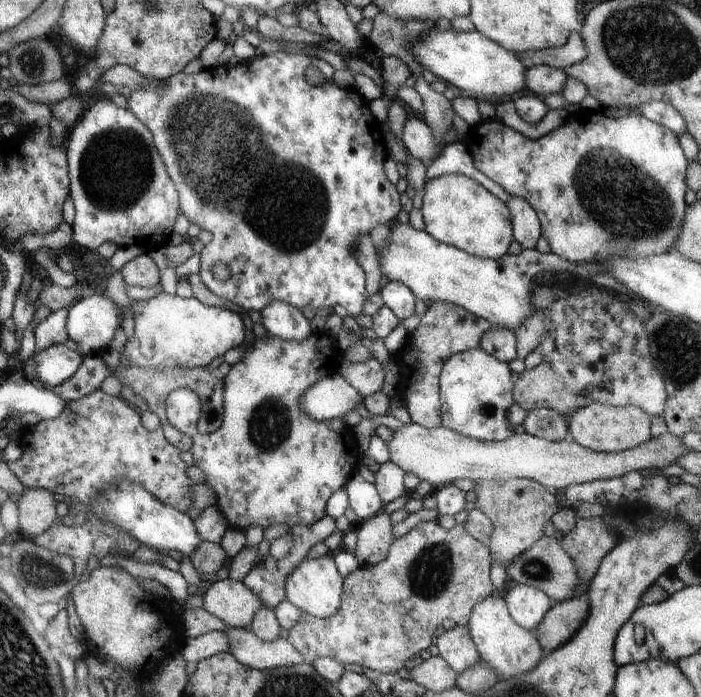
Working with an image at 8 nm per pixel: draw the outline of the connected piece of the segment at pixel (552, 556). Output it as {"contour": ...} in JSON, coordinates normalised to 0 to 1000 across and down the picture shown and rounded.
{"contour":[[[773,768],[766,778],[746,789],[738,801],[732,801],[732,806],[726,806],[720,812],[720,824],[729,832],[735,832],[738,838],[756,841],[776,849],[789,867],[813,859],[825,838],[820,806],[806,795],[805,789],[800,789],[795,768],[789,770]]]}

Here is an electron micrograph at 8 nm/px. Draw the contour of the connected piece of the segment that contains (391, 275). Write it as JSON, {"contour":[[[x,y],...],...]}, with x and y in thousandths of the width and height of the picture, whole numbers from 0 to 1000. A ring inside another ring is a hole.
{"contour":[[[568,320],[555,330],[555,350],[535,357],[535,362],[544,396],[578,407],[595,430],[648,436],[699,466],[732,475],[760,451],[757,407],[763,393],[809,383],[793,364],[775,364],[766,357],[743,357],[738,366],[723,363],[709,373],[683,370],[649,353],[623,347],[606,331],[592,330],[582,320]]]}

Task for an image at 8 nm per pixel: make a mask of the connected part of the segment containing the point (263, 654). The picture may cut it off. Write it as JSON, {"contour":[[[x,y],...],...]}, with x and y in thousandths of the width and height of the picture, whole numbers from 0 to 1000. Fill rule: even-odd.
{"contour":[[[318,898],[317,908],[327,924],[324,934],[352,958],[375,961],[422,954],[434,947],[432,940],[415,927],[411,915],[395,914],[381,921],[351,900]]]}

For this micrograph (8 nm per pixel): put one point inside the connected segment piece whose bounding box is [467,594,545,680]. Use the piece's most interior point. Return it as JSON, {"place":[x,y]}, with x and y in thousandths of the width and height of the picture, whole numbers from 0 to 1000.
{"place":[726,933]}

